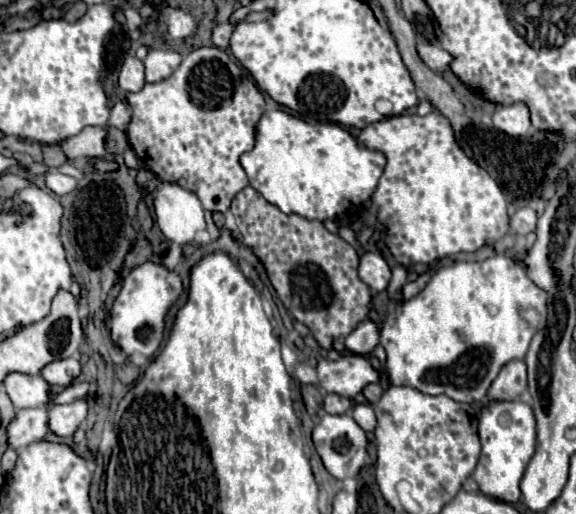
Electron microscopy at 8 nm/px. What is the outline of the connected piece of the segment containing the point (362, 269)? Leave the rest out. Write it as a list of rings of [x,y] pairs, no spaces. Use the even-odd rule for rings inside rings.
[[[364,252],[360,256],[358,274],[360,274],[360,280],[366,282],[372,290],[382,292],[382,290],[386,290],[392,272],[390,272],[390,266],[386,264],[386,260],[380,254]]]

